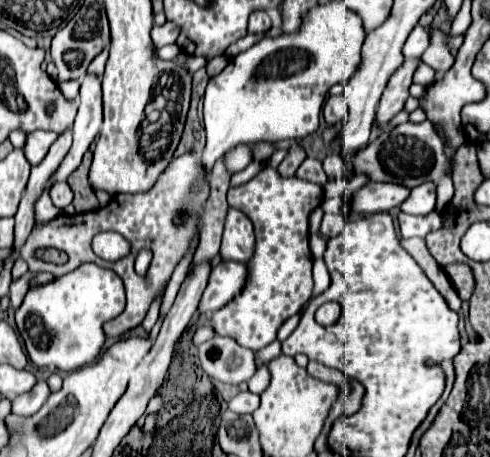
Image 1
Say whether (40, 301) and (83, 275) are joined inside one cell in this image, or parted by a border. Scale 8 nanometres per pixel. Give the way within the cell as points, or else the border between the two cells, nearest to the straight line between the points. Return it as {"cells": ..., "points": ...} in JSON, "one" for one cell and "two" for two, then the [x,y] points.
{"cells":"one","points":[[60,289]]}

